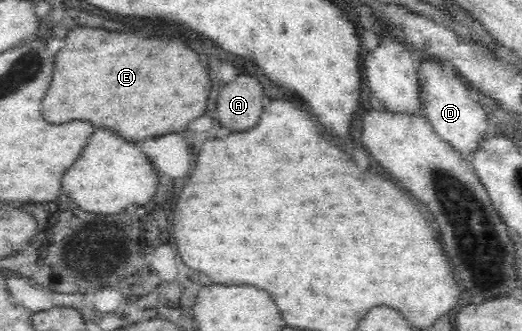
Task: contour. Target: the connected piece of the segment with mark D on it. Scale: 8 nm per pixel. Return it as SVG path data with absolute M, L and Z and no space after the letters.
M418 61L419 81L422 97L426 104L426 120L434 132L448 147L456 151L460 158L474 162L476 154L483 147L483 142L492 137L490 114L480 104L474 103L468 96L466 82L456 77L451 67L442 61Z

